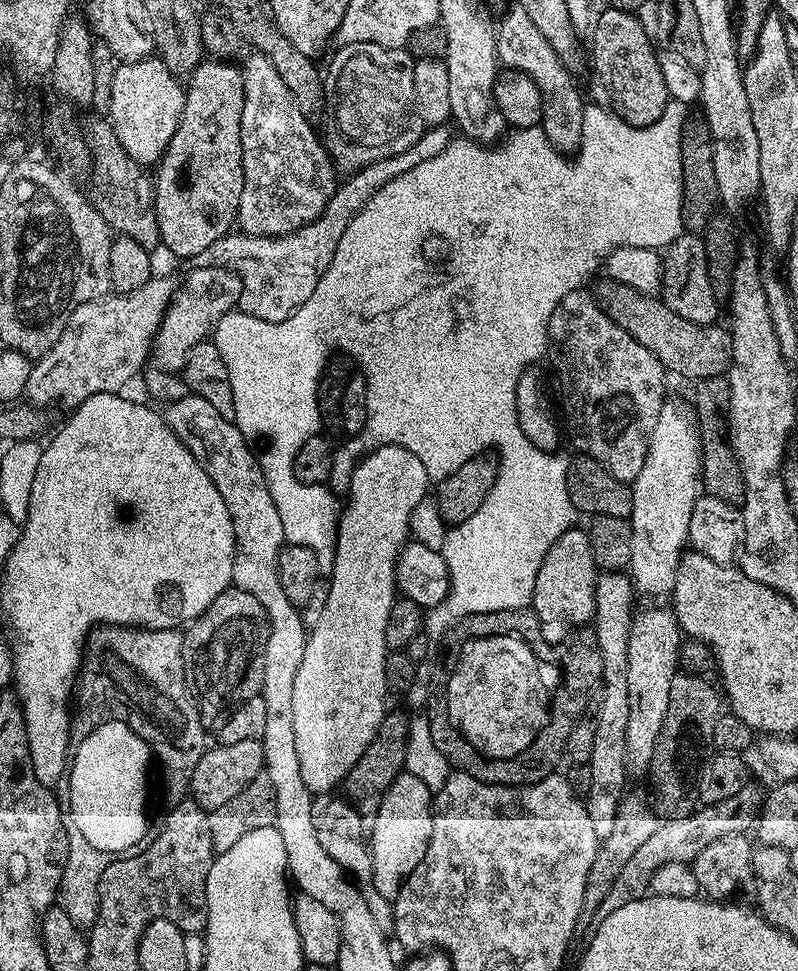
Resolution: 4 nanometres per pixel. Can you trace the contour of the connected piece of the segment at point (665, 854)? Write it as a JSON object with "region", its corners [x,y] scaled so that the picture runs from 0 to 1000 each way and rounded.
{"region":[[[937,806],[935,811],[925,814],[916,822],[895,828],[885,828],[876,831],[862,840],[838,841],[835,846],[826,848],[826,851],[817,858],[816,862],[796,876],[792,883],[778,895],[774,903],[769,907],[762,922],[757,924],[753,931],[739,946],[731,964],[733,969],[742,968],[749,960],[754,950],[764,945],[776,933],[784,933],[788,929],[799,928],[815,917],[815,904],[825,892],[833,891],[835,888],[866,889],[890,869],[900,863],[919,861],[936,856],[936,851],[945,844],[946,834],[954,829],[955,816],[946,811],[946,806]]]}

